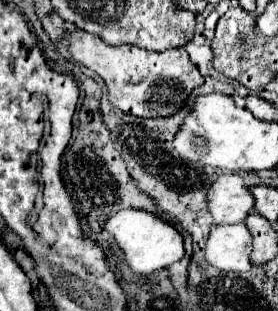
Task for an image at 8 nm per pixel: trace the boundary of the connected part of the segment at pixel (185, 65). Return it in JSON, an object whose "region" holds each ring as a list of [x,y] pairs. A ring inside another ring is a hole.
{"region":[[[82,29],[72,31],[68,41],[70,41],[70,55],[74,57],[74,61],[98,73],[108,85],[110,103],[128,115],[136,115],[144,119],[174,115],[184,107],[190,93],[204,83],[204,77],[200,75],[198,67],[190,61],[184,47],[168,49],[164,53],[146,51],[136,45],[110,47],[98,35],[86,33]],[[154,85],[156,85],[156,103],[148,103]]]}

